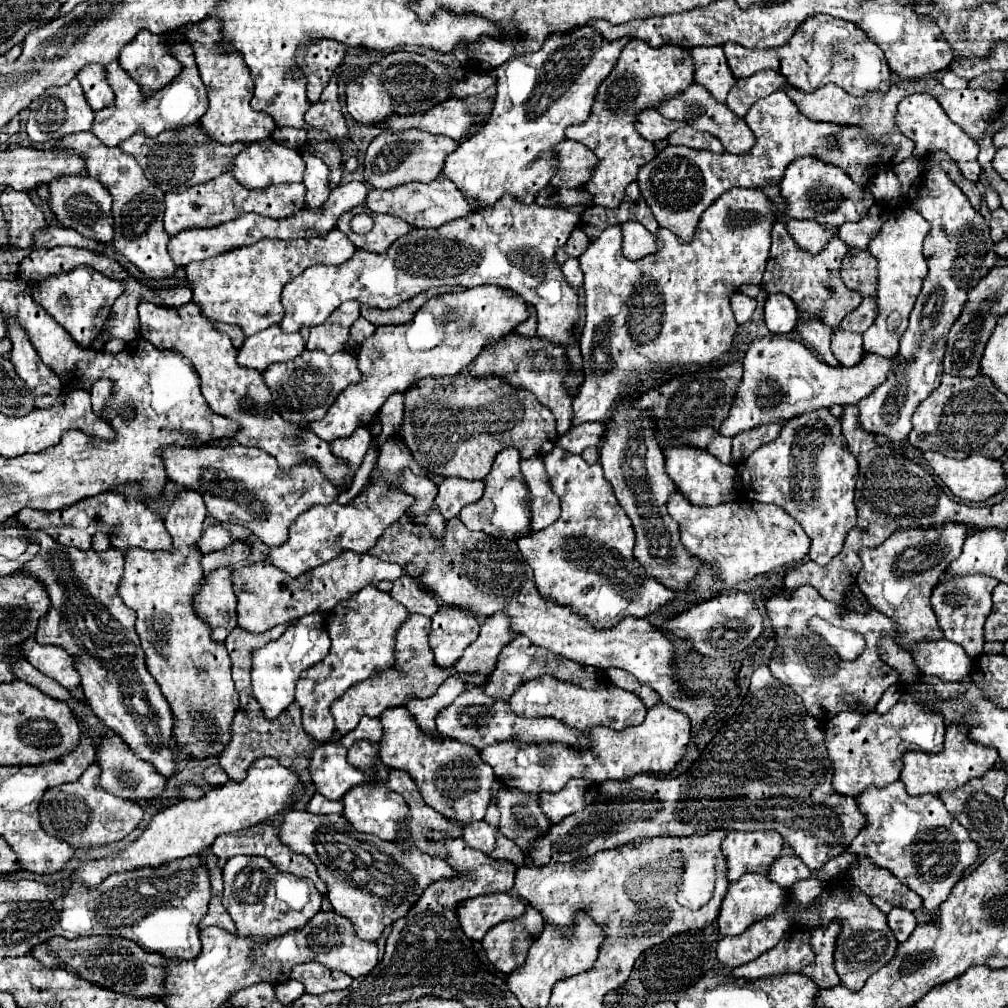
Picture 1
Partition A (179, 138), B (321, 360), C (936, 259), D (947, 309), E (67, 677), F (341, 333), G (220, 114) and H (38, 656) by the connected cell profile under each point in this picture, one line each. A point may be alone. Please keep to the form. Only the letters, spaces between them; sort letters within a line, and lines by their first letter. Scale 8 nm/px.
A
B
C D
E H
F
G

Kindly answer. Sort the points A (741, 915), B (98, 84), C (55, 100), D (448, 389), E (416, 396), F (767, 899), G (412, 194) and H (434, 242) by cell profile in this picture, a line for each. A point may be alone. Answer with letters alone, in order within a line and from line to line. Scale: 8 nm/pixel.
A F
B
C
D E
G
H

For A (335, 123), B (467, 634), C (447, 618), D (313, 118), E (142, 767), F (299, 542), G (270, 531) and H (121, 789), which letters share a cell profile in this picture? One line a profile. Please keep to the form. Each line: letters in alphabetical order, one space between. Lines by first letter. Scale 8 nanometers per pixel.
A D
B C
E H
F
G

